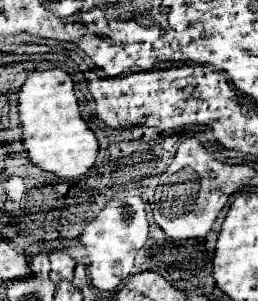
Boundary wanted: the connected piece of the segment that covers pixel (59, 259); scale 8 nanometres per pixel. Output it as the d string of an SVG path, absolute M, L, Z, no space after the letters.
M65 249L51 251L49 259L51 259L51 281L53 283L59 283L61 279L69 279L69 281L73 279L73 269L77 261Z

